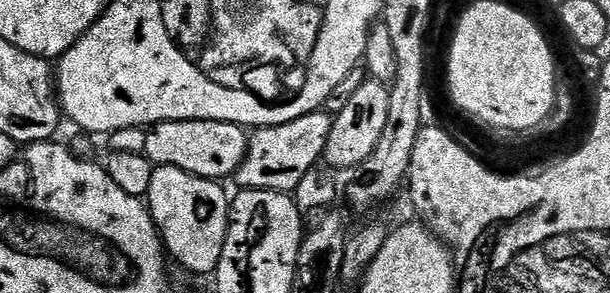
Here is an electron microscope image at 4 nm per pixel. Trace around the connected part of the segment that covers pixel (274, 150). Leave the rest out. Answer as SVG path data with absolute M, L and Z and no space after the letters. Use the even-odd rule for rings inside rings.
M320 110L293 118L293 122L283 122L281 126L254 129L247 141L247 153L233 177L234 183L239 183L243 190L260 188L266 192L294 193L305 174L320 163L332 123L332 113Z

